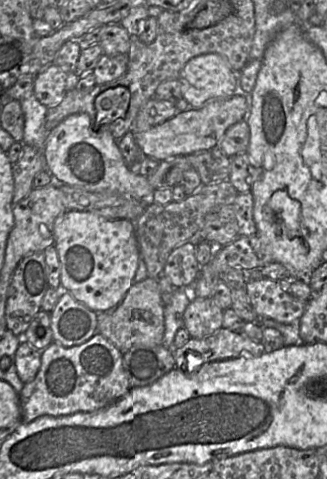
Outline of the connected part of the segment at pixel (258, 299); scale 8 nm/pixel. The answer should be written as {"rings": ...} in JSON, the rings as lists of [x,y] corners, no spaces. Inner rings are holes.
{"rings":[[[268,278],[250,280],[246,289],[251,305],[258,317],[290,324],[300,320],[307,303],[285,291],[279,281]]]}

